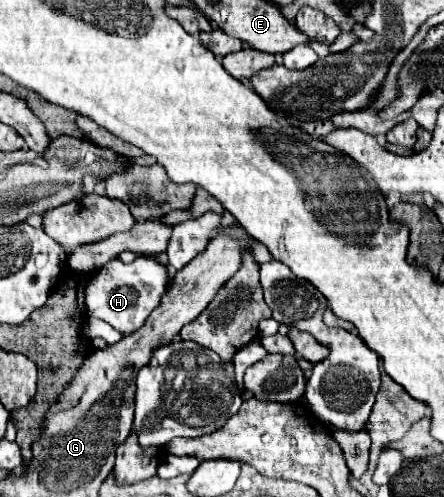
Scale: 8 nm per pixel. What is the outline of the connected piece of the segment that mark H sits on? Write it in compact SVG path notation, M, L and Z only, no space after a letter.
M138 256L130 264L124 264L122 260L112 260L98 272L94 272L92 280L84 288L84 304L88 316L100 318L112 328L116 328L122 336L128 336L144 324L148 314L156 308L156 302L160 302L160 298L164 296L166 286L168 286L166 268L156 264L152 258Z

